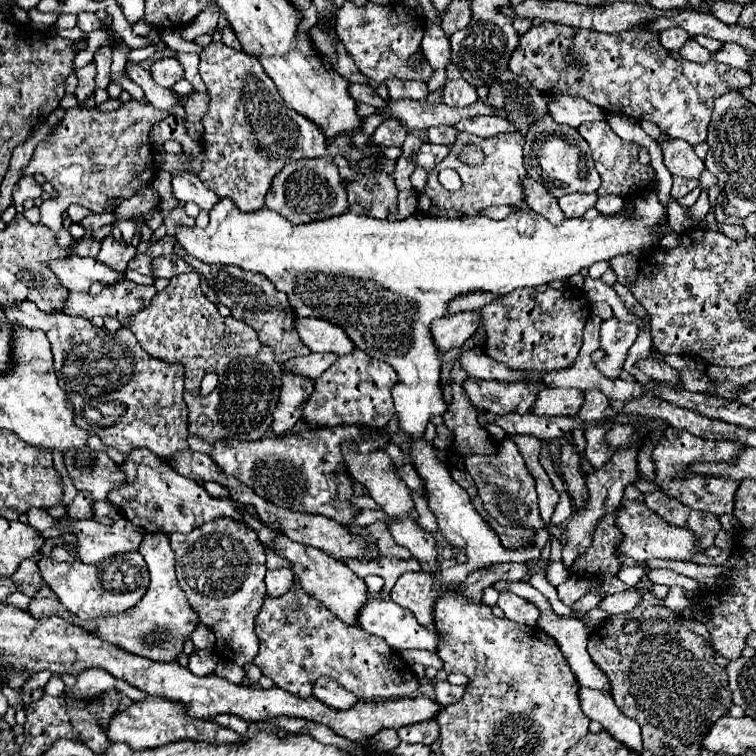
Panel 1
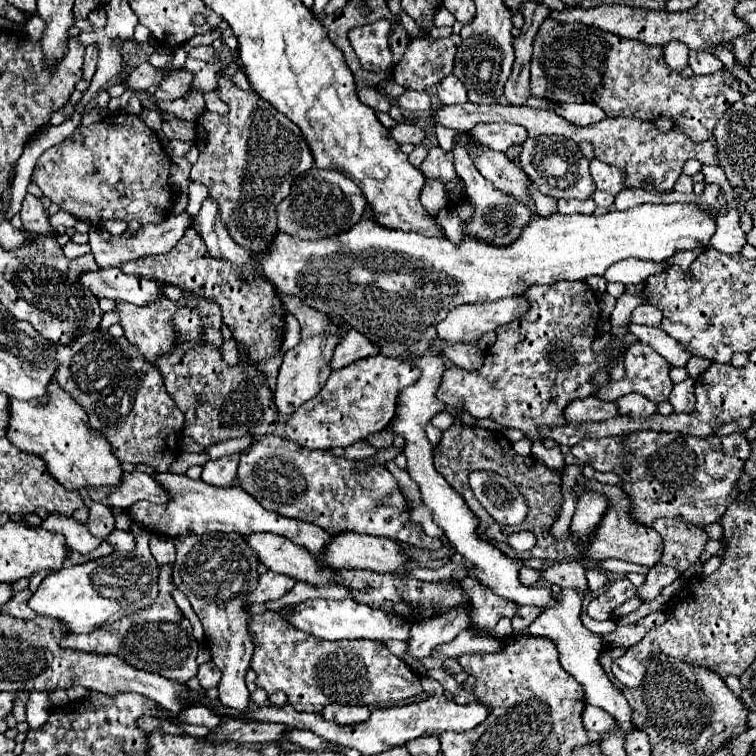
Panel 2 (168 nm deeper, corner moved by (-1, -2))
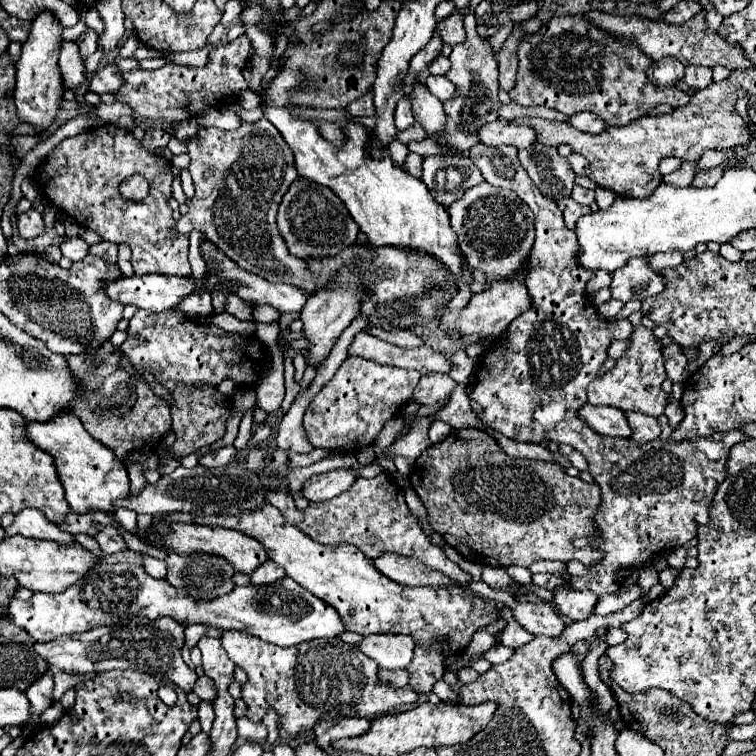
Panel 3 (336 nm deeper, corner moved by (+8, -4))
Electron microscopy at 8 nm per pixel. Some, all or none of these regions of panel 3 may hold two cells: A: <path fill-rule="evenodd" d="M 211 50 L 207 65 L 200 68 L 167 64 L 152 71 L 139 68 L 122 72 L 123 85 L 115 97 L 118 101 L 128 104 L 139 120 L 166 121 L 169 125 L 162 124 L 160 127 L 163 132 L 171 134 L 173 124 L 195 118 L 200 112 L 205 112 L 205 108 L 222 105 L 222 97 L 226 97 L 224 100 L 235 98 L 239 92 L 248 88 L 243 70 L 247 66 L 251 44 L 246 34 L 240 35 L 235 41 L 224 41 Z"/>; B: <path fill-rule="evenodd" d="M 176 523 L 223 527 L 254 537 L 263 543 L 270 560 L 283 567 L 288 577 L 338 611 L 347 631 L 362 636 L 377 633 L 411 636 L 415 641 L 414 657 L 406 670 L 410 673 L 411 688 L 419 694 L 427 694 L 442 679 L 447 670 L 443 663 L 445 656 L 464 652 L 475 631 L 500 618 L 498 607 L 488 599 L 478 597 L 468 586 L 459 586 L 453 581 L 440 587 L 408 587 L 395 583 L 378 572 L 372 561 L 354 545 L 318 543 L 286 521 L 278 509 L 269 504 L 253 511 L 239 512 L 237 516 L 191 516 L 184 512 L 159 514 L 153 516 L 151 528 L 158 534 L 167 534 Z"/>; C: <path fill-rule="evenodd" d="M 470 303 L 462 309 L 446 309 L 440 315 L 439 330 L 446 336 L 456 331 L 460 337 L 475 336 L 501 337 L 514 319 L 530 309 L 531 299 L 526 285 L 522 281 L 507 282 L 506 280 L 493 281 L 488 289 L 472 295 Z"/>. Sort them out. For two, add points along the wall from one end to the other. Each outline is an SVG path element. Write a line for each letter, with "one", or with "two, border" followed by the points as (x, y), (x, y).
A: one
B: one
C: one

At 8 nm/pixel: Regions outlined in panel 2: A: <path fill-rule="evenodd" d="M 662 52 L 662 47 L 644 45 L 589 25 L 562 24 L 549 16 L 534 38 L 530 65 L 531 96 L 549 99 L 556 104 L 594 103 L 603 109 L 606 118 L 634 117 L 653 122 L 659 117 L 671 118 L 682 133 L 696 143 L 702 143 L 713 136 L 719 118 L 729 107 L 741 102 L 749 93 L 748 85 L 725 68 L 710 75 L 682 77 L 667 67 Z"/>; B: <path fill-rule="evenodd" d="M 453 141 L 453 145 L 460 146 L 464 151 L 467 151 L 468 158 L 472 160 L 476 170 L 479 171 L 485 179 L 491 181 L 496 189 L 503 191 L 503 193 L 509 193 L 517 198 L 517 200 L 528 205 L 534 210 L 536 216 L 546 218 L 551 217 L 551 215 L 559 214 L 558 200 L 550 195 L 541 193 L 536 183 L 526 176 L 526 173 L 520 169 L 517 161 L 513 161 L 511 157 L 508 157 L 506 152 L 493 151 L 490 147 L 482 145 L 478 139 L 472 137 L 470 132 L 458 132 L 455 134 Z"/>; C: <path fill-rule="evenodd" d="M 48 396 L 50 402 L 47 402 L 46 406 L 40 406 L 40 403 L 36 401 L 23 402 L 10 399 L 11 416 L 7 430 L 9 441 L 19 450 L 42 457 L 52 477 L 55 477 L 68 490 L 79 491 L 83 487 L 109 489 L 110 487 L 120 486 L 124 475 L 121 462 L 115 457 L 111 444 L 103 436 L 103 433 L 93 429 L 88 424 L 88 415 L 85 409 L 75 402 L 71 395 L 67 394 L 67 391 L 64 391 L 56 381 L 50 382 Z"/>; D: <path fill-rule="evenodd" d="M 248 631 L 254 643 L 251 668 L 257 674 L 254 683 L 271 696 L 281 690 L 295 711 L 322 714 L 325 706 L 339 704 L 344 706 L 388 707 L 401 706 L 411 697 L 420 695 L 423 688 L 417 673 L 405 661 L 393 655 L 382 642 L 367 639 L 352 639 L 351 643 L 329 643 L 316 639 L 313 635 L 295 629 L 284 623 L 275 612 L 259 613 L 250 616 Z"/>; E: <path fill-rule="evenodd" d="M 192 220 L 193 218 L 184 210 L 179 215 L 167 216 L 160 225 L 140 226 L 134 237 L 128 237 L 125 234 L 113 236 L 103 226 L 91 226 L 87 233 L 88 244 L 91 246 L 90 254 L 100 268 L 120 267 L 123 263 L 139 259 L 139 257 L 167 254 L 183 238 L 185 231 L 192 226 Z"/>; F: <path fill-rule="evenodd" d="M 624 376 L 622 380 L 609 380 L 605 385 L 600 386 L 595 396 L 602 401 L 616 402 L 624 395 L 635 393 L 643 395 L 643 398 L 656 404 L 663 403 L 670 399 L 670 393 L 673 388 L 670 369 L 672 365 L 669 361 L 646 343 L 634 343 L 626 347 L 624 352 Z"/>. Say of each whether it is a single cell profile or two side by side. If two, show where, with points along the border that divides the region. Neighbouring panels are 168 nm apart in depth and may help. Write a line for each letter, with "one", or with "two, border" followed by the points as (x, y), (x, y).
A: one
B: two, border (529, 179), (526, 184), (526, 193), (533, 204), (533, 208)
C: one
D: one
E: one
F: one

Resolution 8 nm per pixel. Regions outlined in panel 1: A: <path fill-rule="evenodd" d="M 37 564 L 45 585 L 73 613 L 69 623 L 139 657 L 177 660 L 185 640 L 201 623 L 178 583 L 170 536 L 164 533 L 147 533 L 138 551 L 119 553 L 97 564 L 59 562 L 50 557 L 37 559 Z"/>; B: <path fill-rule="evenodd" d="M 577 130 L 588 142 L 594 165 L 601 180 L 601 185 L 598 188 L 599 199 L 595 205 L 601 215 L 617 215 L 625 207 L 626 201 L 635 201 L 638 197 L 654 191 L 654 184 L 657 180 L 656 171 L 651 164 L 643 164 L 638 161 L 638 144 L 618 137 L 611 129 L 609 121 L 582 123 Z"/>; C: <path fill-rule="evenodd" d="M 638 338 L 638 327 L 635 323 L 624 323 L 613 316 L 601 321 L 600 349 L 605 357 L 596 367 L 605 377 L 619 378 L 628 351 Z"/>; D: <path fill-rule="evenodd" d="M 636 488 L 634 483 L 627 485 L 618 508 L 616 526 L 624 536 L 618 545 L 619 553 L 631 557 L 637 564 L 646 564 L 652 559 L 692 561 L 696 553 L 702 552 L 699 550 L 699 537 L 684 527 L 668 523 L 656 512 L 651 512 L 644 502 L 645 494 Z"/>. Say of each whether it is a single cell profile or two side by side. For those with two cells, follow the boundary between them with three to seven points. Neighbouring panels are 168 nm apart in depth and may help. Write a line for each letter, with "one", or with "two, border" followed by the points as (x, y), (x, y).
A: two, border (138, 551), (148, 571), (147, 588), (139, 600), (119, 612), (88, 619), (73, 616)
B: two, border (599, 197), (611, 193), (620, 196), (625, 201)
C: one
D: one

